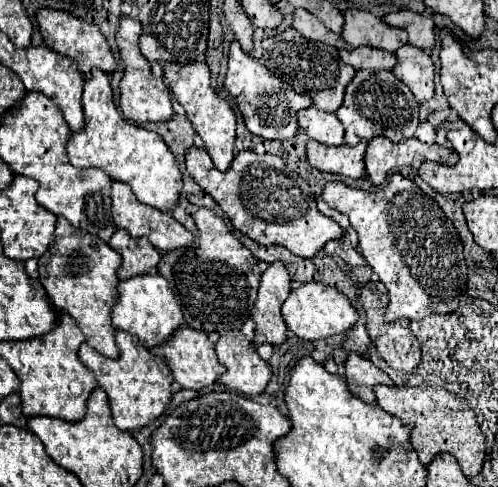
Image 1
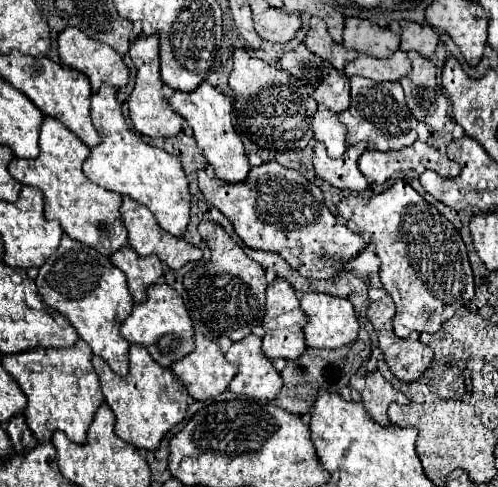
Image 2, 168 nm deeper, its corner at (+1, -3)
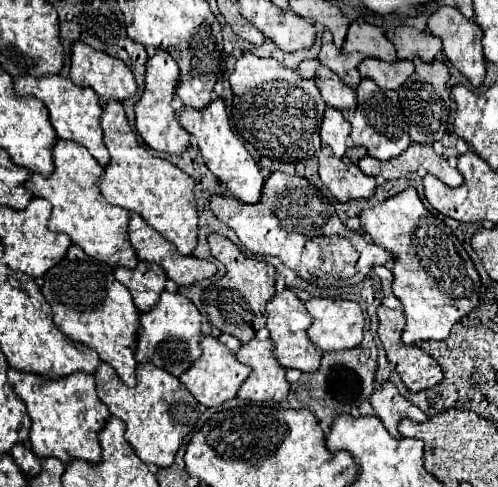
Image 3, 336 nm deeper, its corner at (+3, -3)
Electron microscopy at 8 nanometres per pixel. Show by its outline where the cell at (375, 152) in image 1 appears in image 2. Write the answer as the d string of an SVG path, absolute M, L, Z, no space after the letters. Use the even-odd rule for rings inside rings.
M365 151L359 159L361 173L371 181L371 185L383 185L401 169L401 155L397 153L383 153L383 151Z

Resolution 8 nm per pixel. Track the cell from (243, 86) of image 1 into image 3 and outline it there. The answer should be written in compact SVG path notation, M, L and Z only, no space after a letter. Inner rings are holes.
M245 51L235 63L229 83L233 89L231 113L235 129L259 155L283 163L297 163L313 157L315 151L323 147L319 129L327 105L313 81L303 79L295 69L285 67L277 59L265 59Z

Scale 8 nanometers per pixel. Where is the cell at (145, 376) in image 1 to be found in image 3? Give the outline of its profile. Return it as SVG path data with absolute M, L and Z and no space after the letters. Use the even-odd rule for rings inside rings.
M101 363L95 373L97 395L109 407L111 415L125 421L127 431L125 439L133 447L135 455L155 467L171 467L175 463L175 453L189 437L189 433L197 427L199 419L199 403L197 399L183 387L183 383L169 375L165 369L153 367L149 363L137 365L137 385L125 387L119 375L109 367L109 363Z

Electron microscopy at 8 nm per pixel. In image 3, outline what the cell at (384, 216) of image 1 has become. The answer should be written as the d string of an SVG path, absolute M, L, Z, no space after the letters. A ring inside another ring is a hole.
M407 187L381 205L363 211L359 221L373 243L397 255L397 263L393 263L393 293L403 303L407 319L401 339L407 345L429 339L445 341L451 327L479 303L481 279L459 239L439 217L425 209L415 187Z

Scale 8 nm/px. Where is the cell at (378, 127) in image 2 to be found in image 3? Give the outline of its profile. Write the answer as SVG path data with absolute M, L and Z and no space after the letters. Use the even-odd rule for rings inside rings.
M363 79L363 83L357 87L357 109L343 111L343 115L353 125L351 143L355 147L365 147L369 151L369 155L375 159L393 159L393 157L401 155L411 143L409 125L405 123L403 115L401 115L397 93L383 91L369 79Z

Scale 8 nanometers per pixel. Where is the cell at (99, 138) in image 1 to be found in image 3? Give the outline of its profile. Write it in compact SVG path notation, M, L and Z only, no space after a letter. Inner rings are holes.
M109 101L103 117L101 117L105 145L111 153L111 163L105 167L105 175L99 181L99 187L109 199L109 203L127 209L131 213L139 213L151 227L155 227L165 239L175 243L181 255L193 255L197 247L197 203L193 195L195 181L177 165L167 159L153 157L147 147L137 141L137 135L131 131L123 105L117 101Z

